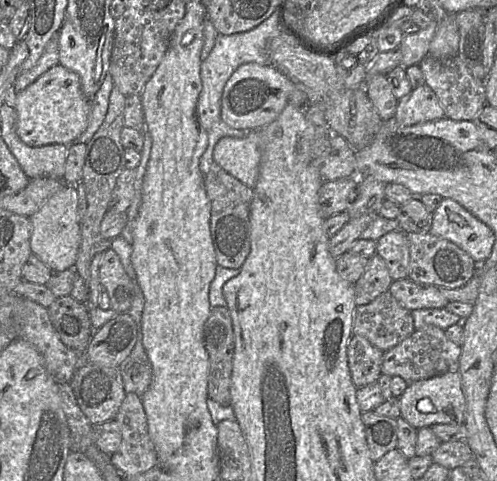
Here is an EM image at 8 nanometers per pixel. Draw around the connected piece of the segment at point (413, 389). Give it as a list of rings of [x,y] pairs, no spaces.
[[[448,372],[410,383],[400,397],[400,409],[401,417],[417,429],[434,424],[464,424],[466,401],[460,372]]]

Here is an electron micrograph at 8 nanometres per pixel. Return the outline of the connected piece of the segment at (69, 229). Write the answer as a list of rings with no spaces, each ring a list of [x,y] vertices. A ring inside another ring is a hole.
[[[65,186],[52,195],[31,217],[30,249],[53,272],[73,269],[81,241],[80,220],[77,214],[78,194],[73,186]]]

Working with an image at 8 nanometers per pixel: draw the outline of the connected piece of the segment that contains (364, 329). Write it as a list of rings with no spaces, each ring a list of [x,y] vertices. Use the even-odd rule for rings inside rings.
[[[388,291],[372,302],[357,305],[353,314],[353,335],[366,338],[386,352],[415,331],[410,310],[401,306]]]

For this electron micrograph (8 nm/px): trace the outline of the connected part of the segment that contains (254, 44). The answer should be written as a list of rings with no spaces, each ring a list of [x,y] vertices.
[[[276,10],[269,18],[251,30],[230,35],[218,34],[211,52],[206,59],[201,61],[202,89],[197,102],[196,115],[200,127],[207,133],[207,147],[199,160],[199,167],[203,175],[210,170],[211,164],[214,162],[213,149],[220,138],[225,136],[241,138],[248,132],[231,128],[221,118],[221,98],[227,80],[241,64],[249,62],[270,64],[268,42],[280,32]]]

